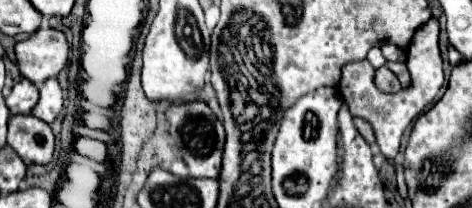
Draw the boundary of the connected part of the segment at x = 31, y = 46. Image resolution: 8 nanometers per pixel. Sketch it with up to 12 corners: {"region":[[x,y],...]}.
{"region":[[40,28],[16,44],[24,78],[38,88],[68,64],[68,40]]}

